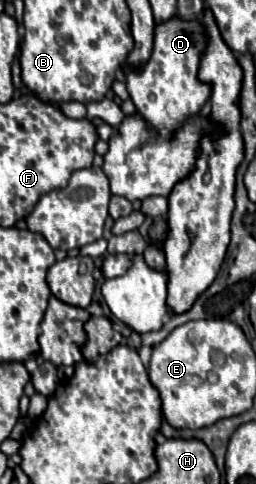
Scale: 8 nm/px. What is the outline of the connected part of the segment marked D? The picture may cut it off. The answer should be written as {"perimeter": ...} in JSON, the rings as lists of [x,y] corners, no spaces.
{"perimeter":[[[174,17],[166,23],[156,25],[154,35],[154,51],[148,63],[140,69],[126,69],[126,87],[130,97],[138,109],[138,113],[156,127],[156,131],[164,131],[164,135],[172,135],[188,115],[198,115],[206,101],[210,99],[210,85],[198,79],[200,57],[206,51],[208,39],[204,27],[198,19],[184,21]]]}

